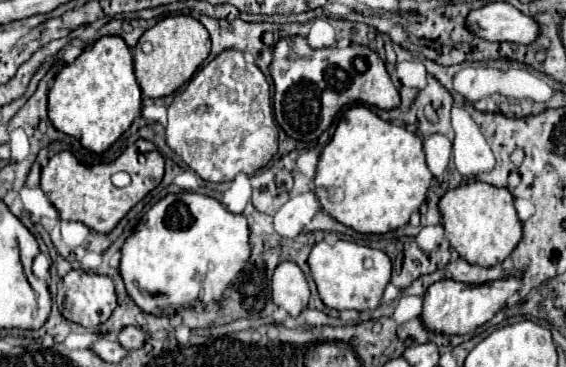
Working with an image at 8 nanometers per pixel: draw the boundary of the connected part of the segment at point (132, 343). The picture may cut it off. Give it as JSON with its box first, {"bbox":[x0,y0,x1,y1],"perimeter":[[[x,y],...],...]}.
{"bbox":[118,327,148,351],"perimeter":[[[126,327],[126,329],[120,331],[118,339],[120,339],[120,343],[122,343],[126,349],[132,351],[132,349],[140,349],[140,347],[146,345],[148,333],[142,331],[140,327]]]}

